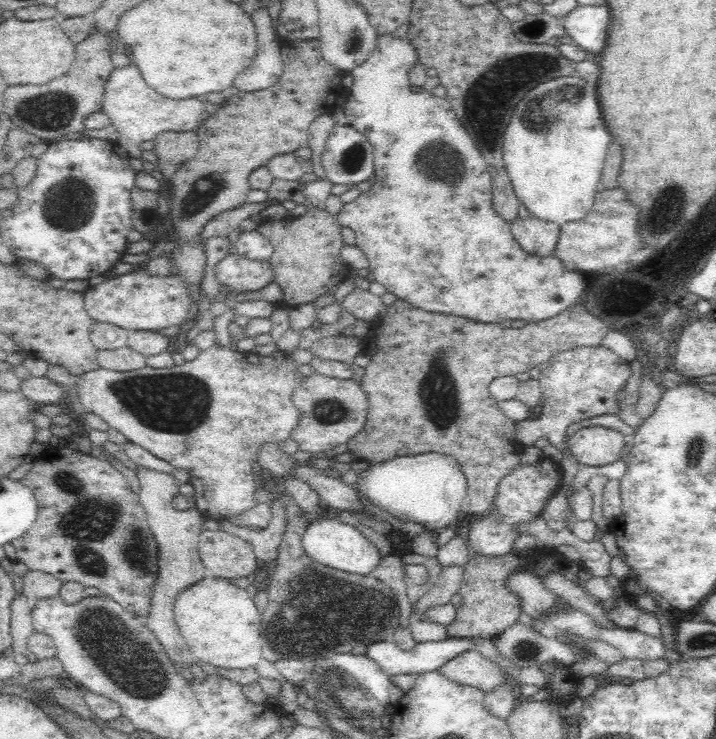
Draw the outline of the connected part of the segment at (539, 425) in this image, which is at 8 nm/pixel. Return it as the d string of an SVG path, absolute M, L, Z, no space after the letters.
M578 346L568 352L558 352L548 368L542 370L540 386L542 386L542 414L538 418L528 418L524 422L514 422L516 442L522 448L534 446L536 440L546 438L550 446L554 446L560 454L566 450L566 428L572 422L586 420L598 414L618 414L618 406L622 402L614 400L614 394L624 390L624 382L628 382L630 362L614 354L604 346Z

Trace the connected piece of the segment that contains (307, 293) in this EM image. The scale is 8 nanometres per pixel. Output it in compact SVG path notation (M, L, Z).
M310 206L308 212L300 218L284 218L284 220L264 220L256 226L256 232L266 236L274 244L274 256L270 268L274 272L272 282L280 286L282 302L278 306L292 308L298 304L316 302L324 296L330 296L330 290L350 278L348 264L342 262L342 248L346 242L342 240L342 224L338 216L318 210Z

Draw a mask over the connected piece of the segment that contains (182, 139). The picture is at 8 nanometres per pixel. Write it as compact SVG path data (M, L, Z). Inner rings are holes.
M162 132L154 138L156 148L154 154L158 156L158 170L164 174L164 180L168 182L174 172L186 162L196 158L200 148L198 134L192 132Z

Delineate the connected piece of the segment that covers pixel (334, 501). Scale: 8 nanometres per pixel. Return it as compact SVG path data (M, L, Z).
M298 464L298 468L292 472L292 478L308 484L308 488L312 488L318 494L318 498L328 510L336 510L336 512L364 510L364 506L360 506L358 494L338 476L318 472L308 464Z

